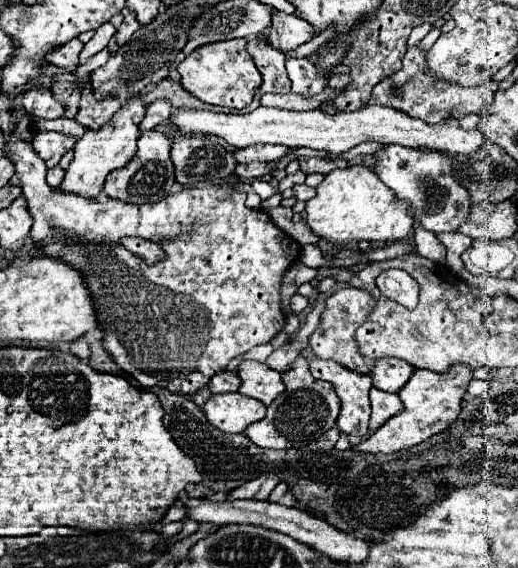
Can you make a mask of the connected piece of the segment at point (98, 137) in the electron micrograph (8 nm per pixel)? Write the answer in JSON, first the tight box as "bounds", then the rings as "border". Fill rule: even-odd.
{"bounds":[60,97,146,199],"border":[[[132,97],[126,101],[126,105],[112,117],[112,121],[108,125],[104,125],[104,129],[100,131],[86,131],[84,137],[80,141],[76,141],[74,145],[74,159],[66,171],[66,177],[60,185],[62,193],[74,193],[86,199],[98,199],[102,187],[104,187],[104,179],[108,173],[124,167],[136,153],[136,141],[140,137],[138,125],[144,119],[144,111],[146,105],[142,103],[140,97]]]}

